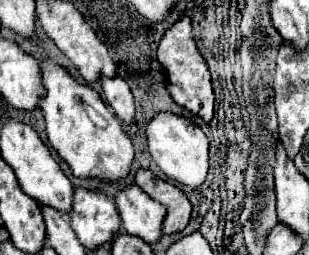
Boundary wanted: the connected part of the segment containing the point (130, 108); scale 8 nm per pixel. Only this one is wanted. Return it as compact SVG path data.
M116 75L116 77L100 77L100 85L106 97L106 103L112 107L112 111L116 113L116 117L120 121L132 123L134 121L134 99L130 93L128 83Z

